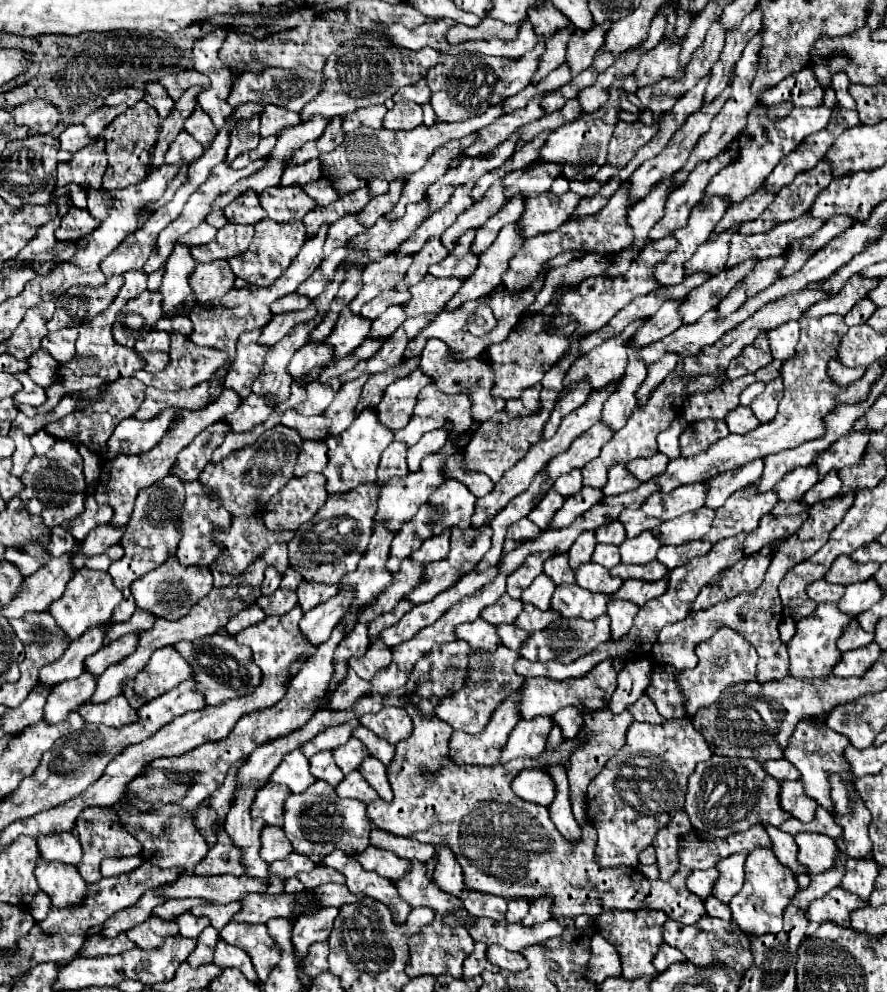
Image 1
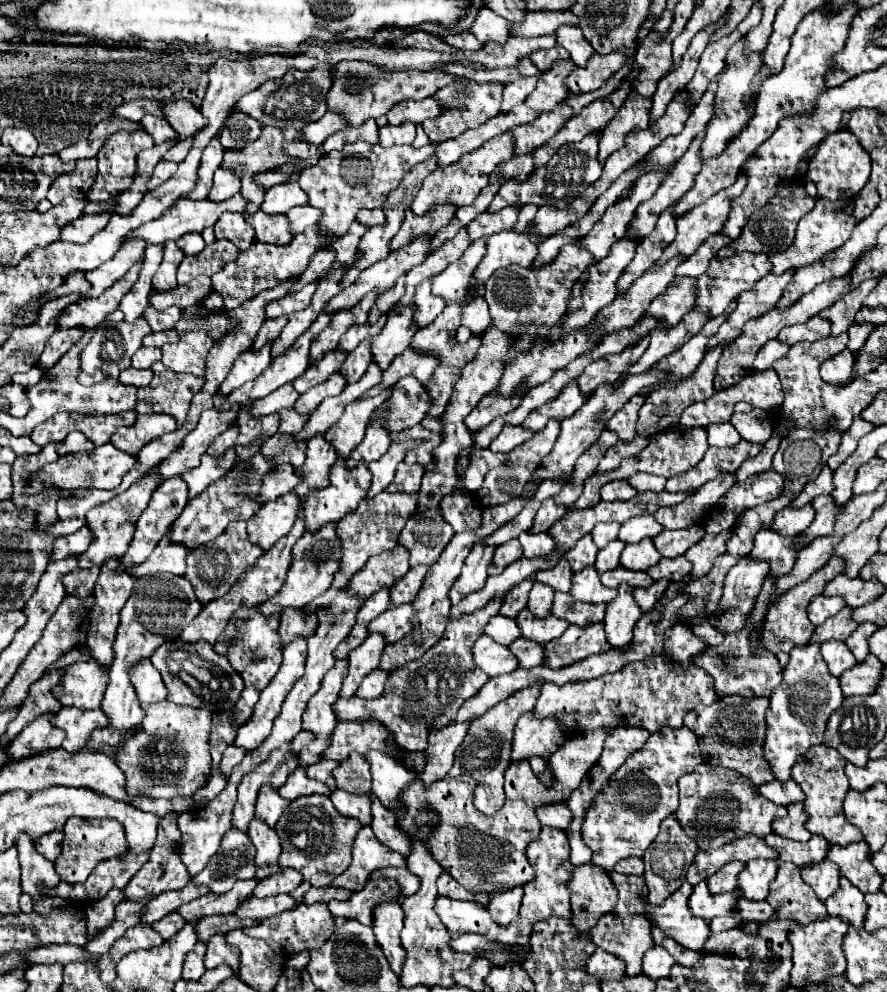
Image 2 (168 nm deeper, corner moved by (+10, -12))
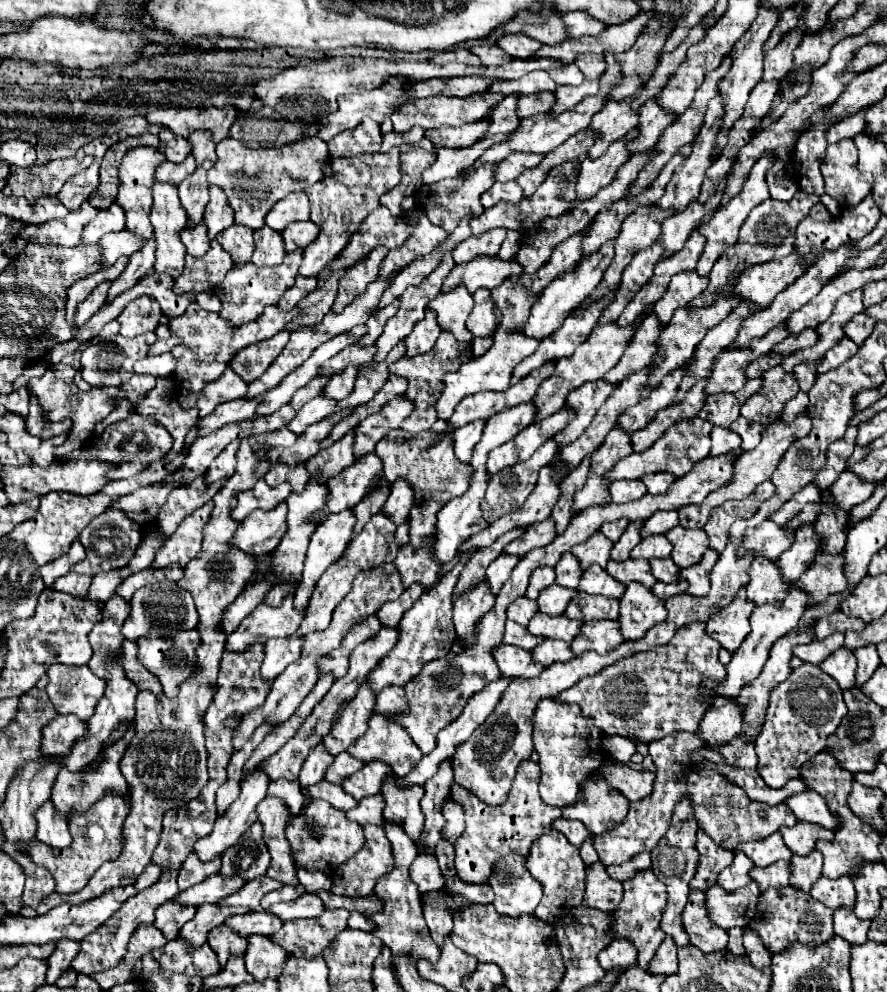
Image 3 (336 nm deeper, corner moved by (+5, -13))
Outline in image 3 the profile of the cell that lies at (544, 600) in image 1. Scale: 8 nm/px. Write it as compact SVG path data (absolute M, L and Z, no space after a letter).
M552 584L552 586L544 588L544 592L540 592L540 596L538 596L540 612L550 614L550 616L564 614L568 602L570 602L576 594L578 594L578 590L570 590L570 588L564 588L564 586Z

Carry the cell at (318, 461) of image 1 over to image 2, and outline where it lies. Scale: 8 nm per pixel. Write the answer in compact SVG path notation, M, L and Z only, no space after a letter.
M285 463L285 465L279 465L273 473L269 473L265 479L263 479L263 485L261 485L261 499L263 503L267 501L273 501L281 495L285 495L287 491L293 491L297 485L301 483L301 477L297 475L295 467L291 463Z

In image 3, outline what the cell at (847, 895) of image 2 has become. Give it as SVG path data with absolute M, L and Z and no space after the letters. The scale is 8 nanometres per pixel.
M838 908L834 912L834 934L844 938L852 946L866 942L868 928L870 928L870 922L856 920L856 914L848 912L848 908Z

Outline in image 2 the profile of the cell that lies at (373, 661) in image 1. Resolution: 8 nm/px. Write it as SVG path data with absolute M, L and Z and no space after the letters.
M373 669L369 675L365 675L365 679L361 681L357 695L363 699L375 699L383 693L383 685L387 679L387 671L383 669Z

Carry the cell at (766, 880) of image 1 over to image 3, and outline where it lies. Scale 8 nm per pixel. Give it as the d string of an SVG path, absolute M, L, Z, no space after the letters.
M778 860L766 868L754 866L750 876L762 890L766 890L770 886L772 888L784 888L784 886L788 886L788 878L790 878L790 862Z

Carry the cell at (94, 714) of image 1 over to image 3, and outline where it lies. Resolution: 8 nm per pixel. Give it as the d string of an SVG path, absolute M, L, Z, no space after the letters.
M56 716L42 728L40 752L44 756L68 754L72 744L84 734L86 724L76 716Z

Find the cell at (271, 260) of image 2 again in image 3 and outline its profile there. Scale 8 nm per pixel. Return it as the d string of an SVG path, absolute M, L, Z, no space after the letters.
M292 252L292 256L286 256L286 260L276 268L256 268L252 262L246 264L244 268L232 268L232 272L228 272L228 276L220 282L220 288L216 288L214 292L222 302L218 314L232 326L242 326L248 324L250 320L256 320L266 306L276 304L280 296L294 286L300 260L302 252Z

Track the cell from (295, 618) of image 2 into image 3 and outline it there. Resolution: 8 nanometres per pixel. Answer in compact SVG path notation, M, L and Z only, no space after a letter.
M302 638L268 640L268 644L264 644L264 662L260 668L262 680L272 684L288 664L296 662L300 658L300 644Z

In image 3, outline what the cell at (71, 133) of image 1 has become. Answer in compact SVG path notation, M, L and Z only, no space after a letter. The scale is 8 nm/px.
M116 133L112 136L102 136L78 149L75 157L79 161L82 161L87 155L92 155L95 158L102 159L108 148L116 143L118 140L119 136Z

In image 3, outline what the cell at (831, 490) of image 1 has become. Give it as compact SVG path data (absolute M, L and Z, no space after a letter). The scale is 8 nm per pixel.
M764 520L756 528L744 530L744 542L738 548L738 556L746 556L748 552L762 558L778 558L784 550L792 546L792 536L784 536L784 528Z

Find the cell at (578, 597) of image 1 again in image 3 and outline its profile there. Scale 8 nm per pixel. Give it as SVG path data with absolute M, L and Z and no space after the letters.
M578 592L576 600L568 604L566 612L568 618L574 620L618 620L618 600L606 596L592 596Z

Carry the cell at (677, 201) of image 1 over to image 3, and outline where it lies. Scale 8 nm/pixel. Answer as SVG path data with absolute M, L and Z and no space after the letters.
M652 244L646 250L640 250L632 262L624 268L620 288L614 294L614 300L604 308L602 316L598 318L598 324L608 324L618 320L626 304L632 300L632 296L650 280L654 264L660 260L660 244Z

